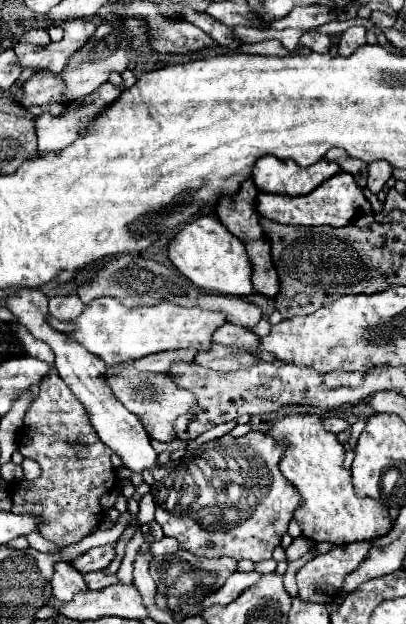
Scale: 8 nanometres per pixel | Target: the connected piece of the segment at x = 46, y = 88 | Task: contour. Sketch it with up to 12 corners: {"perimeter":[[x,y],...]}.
{"perimeter":[[36,72],[18,100],[34,116],[64,100],[60,74]]}

